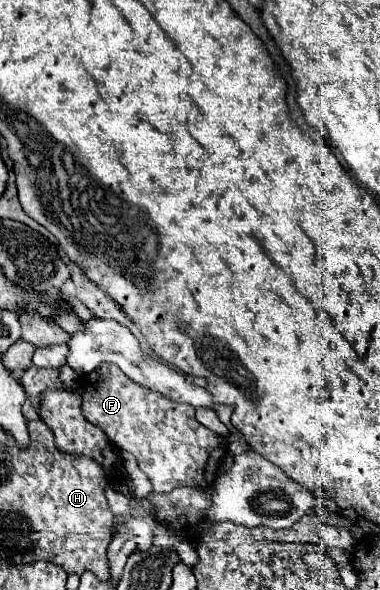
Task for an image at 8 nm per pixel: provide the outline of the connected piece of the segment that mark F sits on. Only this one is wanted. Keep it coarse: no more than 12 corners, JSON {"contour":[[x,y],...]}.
{"contour":[[111,363],[83,417],[153,491],[213,485],[227,441]]}

